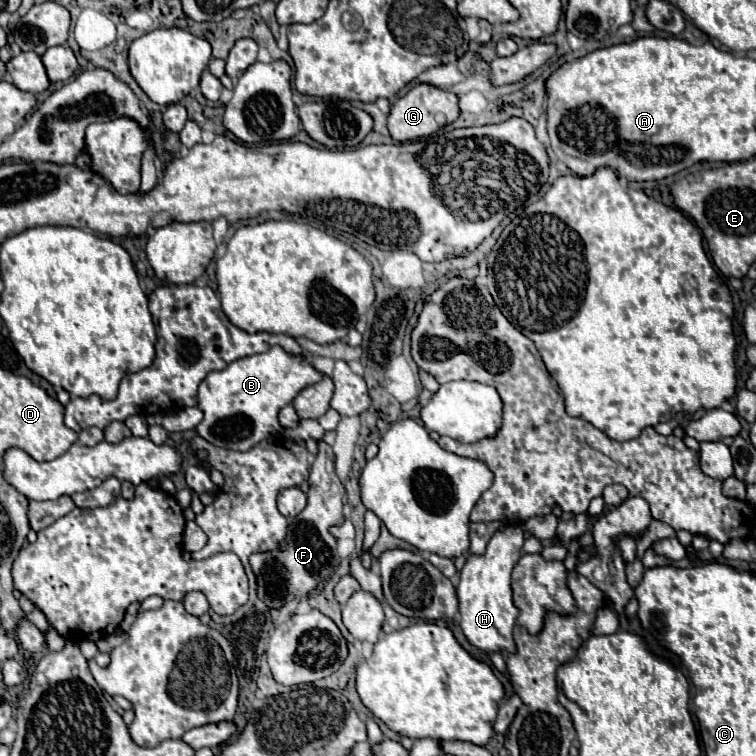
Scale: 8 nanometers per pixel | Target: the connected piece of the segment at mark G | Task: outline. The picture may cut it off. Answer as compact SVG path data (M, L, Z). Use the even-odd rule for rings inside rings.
M416 84L406 96L402 96L398 102L392 104L392 110L388 114L388 130L390 136L398 142L412 142L416 138L434 134L442 126L454 122L458 116L460 108L458 108L458 96L454 92L430 84Z

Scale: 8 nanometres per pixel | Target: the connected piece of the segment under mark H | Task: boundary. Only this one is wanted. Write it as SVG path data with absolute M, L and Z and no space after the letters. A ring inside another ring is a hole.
M508 526L498 530L482 556L468 556L464 568L460 570L460 584L456 588L458 604L460 604L460 628L468 642L478 650L492 654L492 652L514 652L516 644L512 638L512 628L518 616L518 608L512 602L512 588L510 588L510 574L520 560L524 544L524 530L520 526Z

